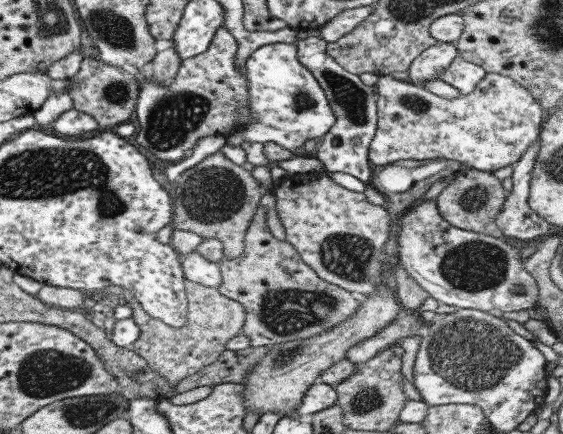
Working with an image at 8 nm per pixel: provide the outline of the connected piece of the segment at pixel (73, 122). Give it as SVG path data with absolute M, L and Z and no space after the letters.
M71 108L62 112L51 123L51 128L63 138L77 136L77 138L83 139L92 136L95 132L99 132L102 127L97 124L92 116Z

